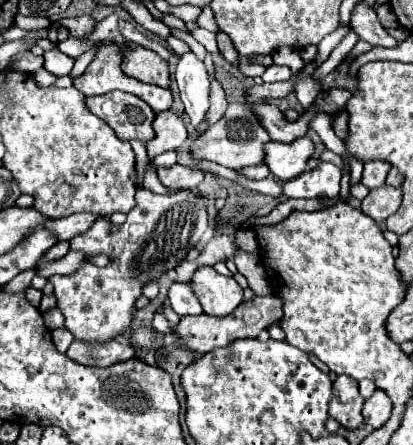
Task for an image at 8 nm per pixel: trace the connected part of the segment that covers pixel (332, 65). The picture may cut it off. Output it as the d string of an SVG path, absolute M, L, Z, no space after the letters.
M351 29L347 36L338 44L338 46L332 51L330 57L314 72L314 79L320 80L336 69L340 62L347 56L347 54L353 49L356 43L359 41L356 33Z

